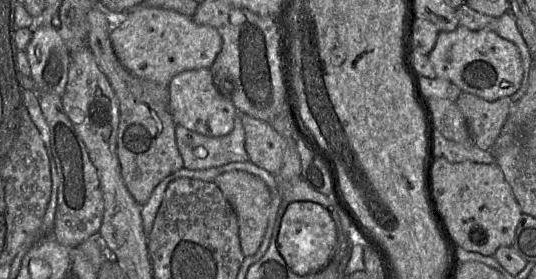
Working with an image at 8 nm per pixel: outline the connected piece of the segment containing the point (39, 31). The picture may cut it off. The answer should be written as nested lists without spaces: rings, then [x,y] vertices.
[[[37,23],[25,52],[31,68],[30,77],[37,87],[36,94],[52,93],[62,97],[68,81],[71,57],[58,32]]]

